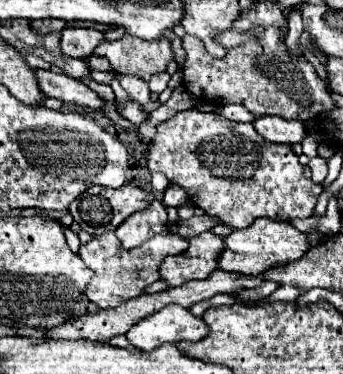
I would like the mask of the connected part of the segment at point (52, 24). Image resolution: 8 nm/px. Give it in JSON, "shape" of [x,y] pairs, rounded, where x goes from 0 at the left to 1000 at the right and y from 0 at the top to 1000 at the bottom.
{"shape":[[[131,51],[120,72],[108,72],[108,61],[96,61],[96,78],[114,88],[155,88],[155,83],[178,83],[190,72],[184,51]]]}

